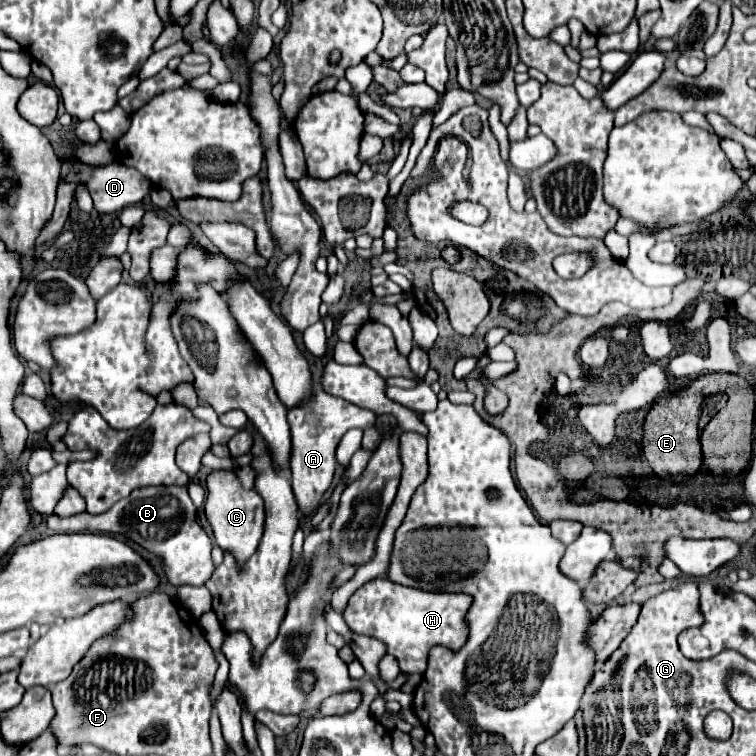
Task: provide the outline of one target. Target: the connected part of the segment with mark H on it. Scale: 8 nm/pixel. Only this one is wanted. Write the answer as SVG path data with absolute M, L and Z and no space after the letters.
M374 578L352 594L344 610L344 620L352 632L386 642L388 654L396 656L402 672L424 674L432 646L444 646L456 652L466 644L466 614L470 606L472 596L468 594L424 592L418 588L398 586L388 578Z

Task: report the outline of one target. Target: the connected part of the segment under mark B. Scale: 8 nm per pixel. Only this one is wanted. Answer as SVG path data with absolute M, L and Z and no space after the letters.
M186 486L142 488L138 492L132 492L128 498L122 498L118 504L114 504L114 508L94 516L88 512L70 518L60 518L54 514L48 518L48 528L56 534L102 532L102 534L116 534L128 538L162 558L164 574L174 586L180 584L204 586L214 572L214 562L210 558L212 540L196 524L196 506L188 496Z

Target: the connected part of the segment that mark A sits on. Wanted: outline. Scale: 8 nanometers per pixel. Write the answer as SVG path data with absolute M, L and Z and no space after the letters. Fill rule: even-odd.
M324 390L314 392L314 404L306 404L306 408L292 408L288 412L290 432L292 432L292 458L290 458L290 476L292 476L292 490L296 496L296 504L302 516L312 514L320 502L324 492L330 488L336 472L336 446L340 438L350 428L370 428L376 422L374 412L362 410L342 398L326 394ZM312 416L314 420L308 422L306 418Z

